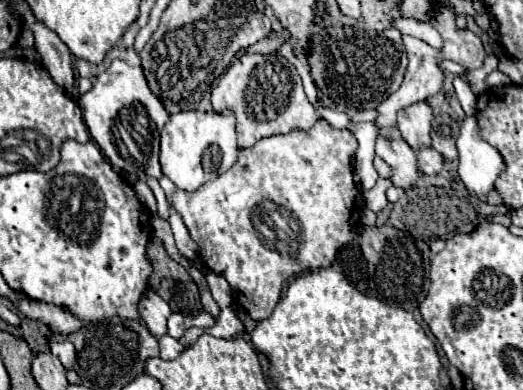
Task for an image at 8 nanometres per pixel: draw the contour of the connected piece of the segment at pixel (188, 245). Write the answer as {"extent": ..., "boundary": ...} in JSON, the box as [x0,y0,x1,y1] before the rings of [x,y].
{"extent":[170,209,198,259],"boundary":[[[172,209],[172,215],[170,215],[170,225],[172,225],[172,231],[174,231],[174,239],[176,239],[176,247],[180,251],[180,255],[184,255],[186,259],[196,259],[196,251],[198,251],[198,245],[192,241],[192,237],[188,235],[180,215]]]}

